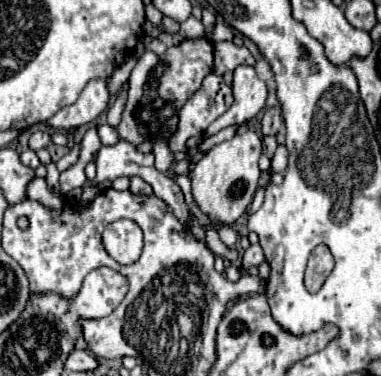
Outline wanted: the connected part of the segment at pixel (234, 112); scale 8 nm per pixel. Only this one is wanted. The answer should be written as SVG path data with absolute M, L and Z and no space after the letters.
M238 66L234 70L232 88L234 88L234 104L228 108L228 112L224 112L210 124L200 143L230 124L244 124L252 120L264 108L268 90L252 66Z

